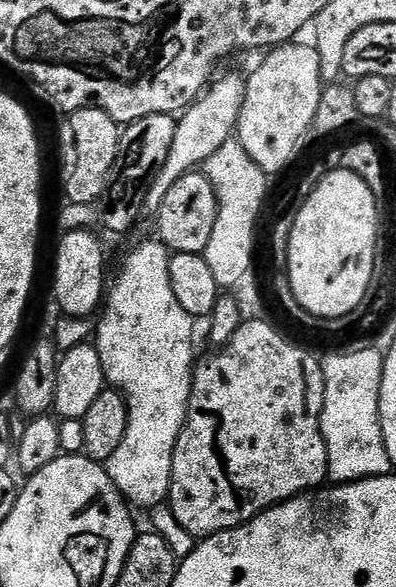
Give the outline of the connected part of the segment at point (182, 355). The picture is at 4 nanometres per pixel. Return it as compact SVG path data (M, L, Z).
M152 239L137 246L124 259L115 282L112 285L110 282L105 293L105 304L101 309L103 318L99 325L97 321L97 328L93 333L93 344L101 357L106 384L122 393L129 413L125 439L121 439L121 447L113 451L105 468L124 501L136 510L139 508L144 511L162 506L170 498L173 451L187 418L193 362L196 360L194 349L197 321L189 315L189 311L185 311L185 307L181 307L181 303L177 303L177 295L173 295L173 283L169 283L170 262L169 250L158 240Z

